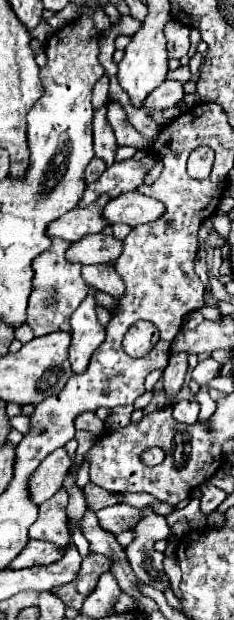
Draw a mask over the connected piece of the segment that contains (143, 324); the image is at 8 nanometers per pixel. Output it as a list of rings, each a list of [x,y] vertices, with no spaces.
[[[138,321],[138,324],[134,324],[126,338],[124,338],[124,350],[132,356],[132,358],[138,358],[138,356],[146,356],[152,349],[152,346],[158,342],[158,330],[149,321]]]

